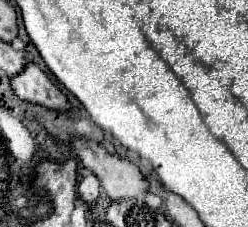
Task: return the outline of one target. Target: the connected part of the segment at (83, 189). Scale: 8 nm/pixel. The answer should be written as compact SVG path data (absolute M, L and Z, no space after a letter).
M89 174L89 176L85 176L81 182L79 182L79 186L77 186L77 194L79 194L79 198L83 200L83 202L93 202L97 196L99 196L99 180L93 176L93 174Z

